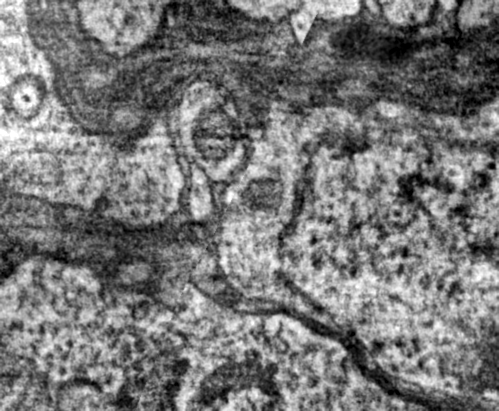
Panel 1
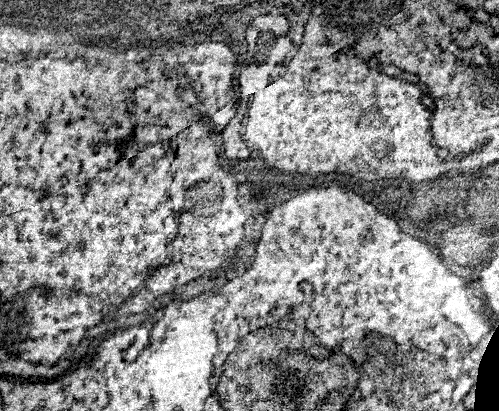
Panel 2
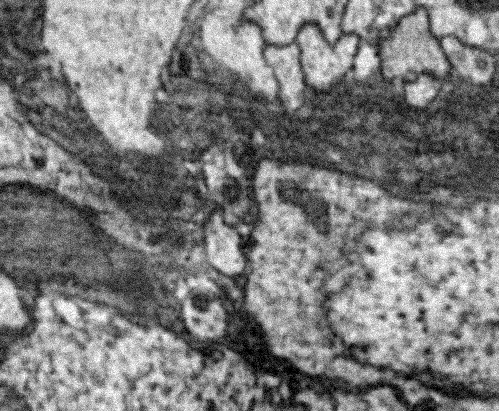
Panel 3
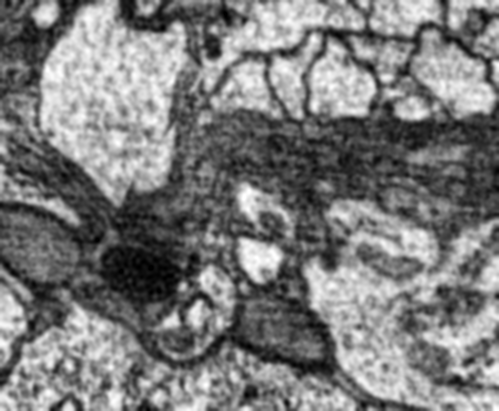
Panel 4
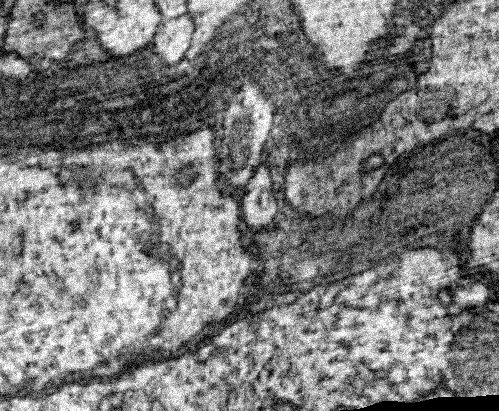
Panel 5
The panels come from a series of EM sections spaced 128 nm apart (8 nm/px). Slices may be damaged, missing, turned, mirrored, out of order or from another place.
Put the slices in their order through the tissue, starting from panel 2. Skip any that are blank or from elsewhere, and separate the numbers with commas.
2, 1, 5, 3, 4

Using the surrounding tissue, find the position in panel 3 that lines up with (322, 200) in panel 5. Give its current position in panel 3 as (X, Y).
(155, 230)

